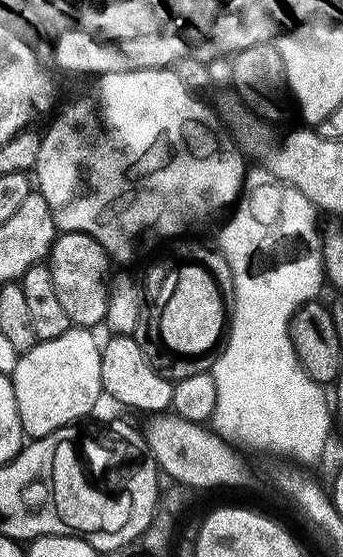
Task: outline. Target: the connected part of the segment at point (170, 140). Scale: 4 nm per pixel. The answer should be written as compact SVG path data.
M151 69L145 72L111 73L98 78L93 83L94 87L86 95L71 100L65 108L62 106L56 112L57 120L50 125L49 132L47 130L44 132L41 140L35 183L39 188L39 194L47 201L47 205L51 205L51 213L55 217L58 228L65 233L74 231L95 237L95 241L99 241L106 253L116 262L118 259L121 263L129 263L144 247L151 246L156 239L169 239L172 235L187 230L188 227L201 227L204 223L219 218L224 211L232 212L240 200L242 191L245 190L246 156L233 142L233 137L221 122L218 112L214 108L212 111L203 100L196 99L189 92L188 85L176 75L177 73L173 69L165 71Z

